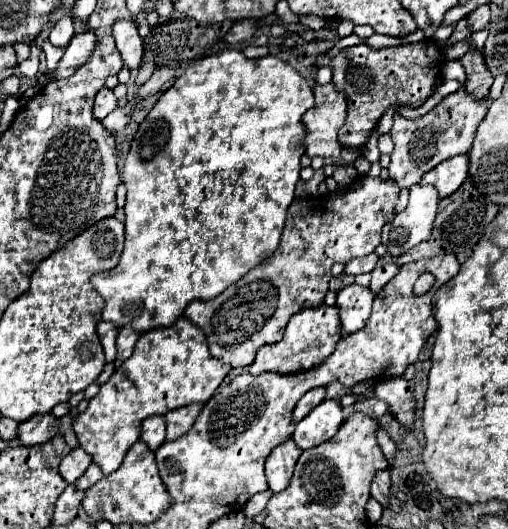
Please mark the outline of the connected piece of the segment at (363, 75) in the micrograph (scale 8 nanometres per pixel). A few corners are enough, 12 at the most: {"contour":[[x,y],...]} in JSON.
{"contour":[[424,38],[352,46],[316,66],[348,100],[342,146],[362,148],[390,104],[418,108],[442,70]]}

